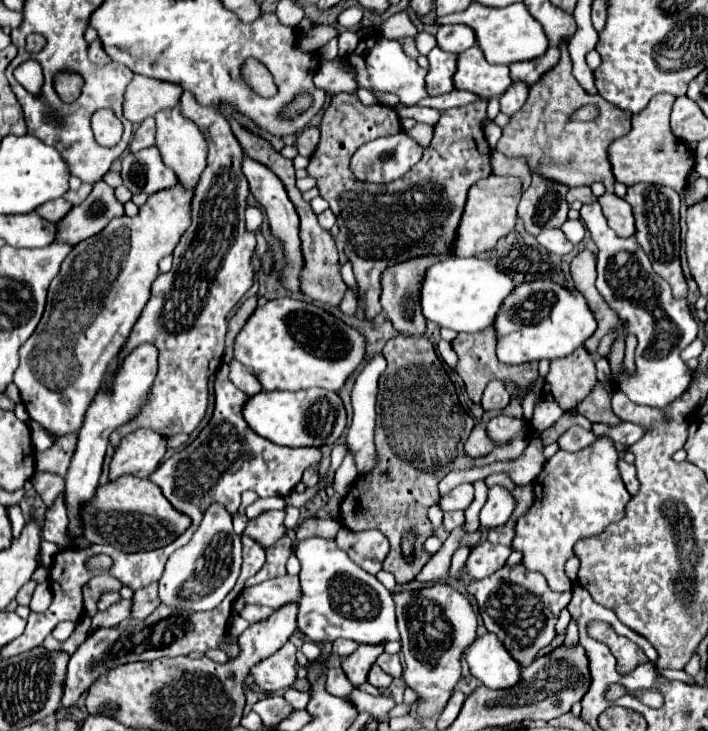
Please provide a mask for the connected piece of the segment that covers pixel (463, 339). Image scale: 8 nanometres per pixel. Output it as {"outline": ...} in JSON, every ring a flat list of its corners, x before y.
{"outline":[[491,327,483,329,483,331,477,331,477,333,459,333,457,339,453,341,453,349,457,351,459,355,459,363,457,363,457,373,459,377,463,379,465,383,465,389,467,389,467,395,471,399,481,399,481,393,485,389,485,385,491,381,491,379,509,379,513,381,517,387,519,387,519,397,513,397,511,403,501,411,505,415,511,415,511,417,517,417,517,419,523,419,523,409,521,409,521,399,529,393,529,387,537,381,539,373,537,373,537,363,523,363,523,365,505,365,505,363,499,363,497,355,495,355,495,331]]}

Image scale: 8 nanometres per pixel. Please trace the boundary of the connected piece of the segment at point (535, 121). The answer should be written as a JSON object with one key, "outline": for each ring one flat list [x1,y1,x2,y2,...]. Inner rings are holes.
{"outline":[[563,45,559,63,547,73,543,73,541,79,529,87,529,97,525,105,503,127,503,135,497,141,497,151,509,159,523,157,531,173,561,183,569,189,591,187,593,183,601,181,606,191,613,193,615,177,607,161,607,145,613,139,629,133,629,127,631,127,631,113,617,109,599,95,589,95,587,91,583,91,583,87,571,75,571,59,567,47],[587,103,599,107,601,111,599,119,591,123,569,121,571,113]]}

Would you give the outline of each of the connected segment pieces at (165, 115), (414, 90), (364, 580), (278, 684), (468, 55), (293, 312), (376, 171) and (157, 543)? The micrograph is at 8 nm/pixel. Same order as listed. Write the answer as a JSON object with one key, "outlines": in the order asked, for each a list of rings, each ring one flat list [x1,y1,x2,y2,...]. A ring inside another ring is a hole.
{"outlines":[[[179,107,173,109,165,109,159,115,155,115,157,121,157,139,155,145,161,151,161,159,163,163,175,171,179,183,191,191,195,189,195,185,199,183,199,177,207,165,207,143,203,133,199,133,199,129,195,129,195,125,191,125,191,121,183,119,183,115,179,113]],[[367,37,359,43,359,47,349,57,341,61,347,63,351,69,355,69,357,83,361,89,395,93,399,101,405,105,415,105,419,99,427,97,427,93,423,93,425,69,421,69,415,59,407,57,397,41,387,41,385,37]],[[321,537,305,539,297,545,295,555,301,561,299,579,303,589,297,623,311,641,351,639,359,645,381,645,399,639,391,591,387,591,375,575,357,567,335,541,325,541]],[[289,641,275,655,263,659,261,665,255,665,251,669,255,685,267,693,289,689,295,681,295,651,295,645]],[[473,45,471,49,459,53,453,85,455,89,471,91,481,99,499,97,507,89,507,85,511,85,509,67,487,63,481,49]],[[291,297,273,299,255,309,235,337,235,359,249,367,265,391,321,387,339,391,363,359,365,337,331,313],[307,311,307,319,305,319]],[[401,131,361,145,351,157,351,171,361,181,389,183,403,177,421,155,423,149]],[[123,475,115,481,99,485,93,499,85,501,79,511,83,537,91,543,113,545,119,551,151,551,175,541,189,525,189,519,177,513,163,497,161,489,149,479]]]}

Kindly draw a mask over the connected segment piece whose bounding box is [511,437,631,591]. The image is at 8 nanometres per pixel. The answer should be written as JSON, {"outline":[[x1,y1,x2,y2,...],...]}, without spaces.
{"outline":[[599,437,595,445,575,453,559,449,533,481,535,501,529,511,517,519,511,547,523,555,521,563,529,571,539,571,547,579,553,591,571,591,573,587,565,573,565,563,575,555,575,543,603,533,611,523,625,517,625,505,631,495,619,477,617,461,615,445]]}

